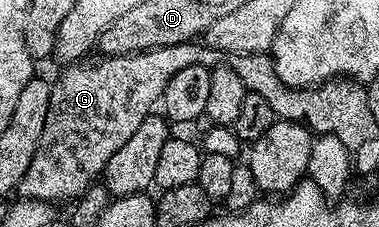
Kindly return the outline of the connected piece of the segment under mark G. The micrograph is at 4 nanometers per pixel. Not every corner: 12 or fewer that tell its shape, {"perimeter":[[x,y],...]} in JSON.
{"perimeter":[[195,41],[65,66],[17,194],[75,200],[184,67]]}

